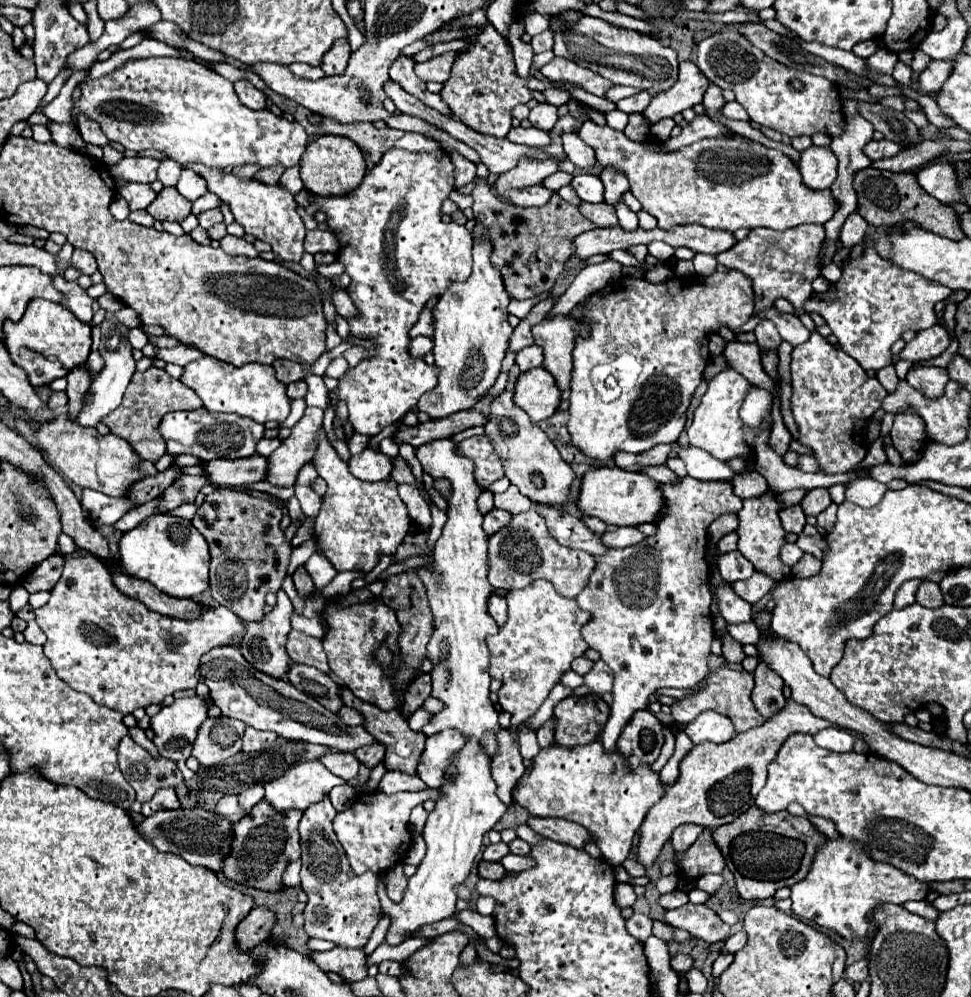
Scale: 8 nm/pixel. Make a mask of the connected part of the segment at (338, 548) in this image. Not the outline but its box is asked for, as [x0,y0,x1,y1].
[315,430,411,574]

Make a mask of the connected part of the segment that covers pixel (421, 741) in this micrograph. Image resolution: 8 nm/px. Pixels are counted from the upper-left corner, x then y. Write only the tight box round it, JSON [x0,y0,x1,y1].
[343,688,425,774]

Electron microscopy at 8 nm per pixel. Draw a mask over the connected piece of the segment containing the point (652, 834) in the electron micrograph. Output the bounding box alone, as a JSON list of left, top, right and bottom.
[637,698,829,866]

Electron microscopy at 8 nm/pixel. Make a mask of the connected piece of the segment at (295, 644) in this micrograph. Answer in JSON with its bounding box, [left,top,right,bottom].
[287,630,329,672]

